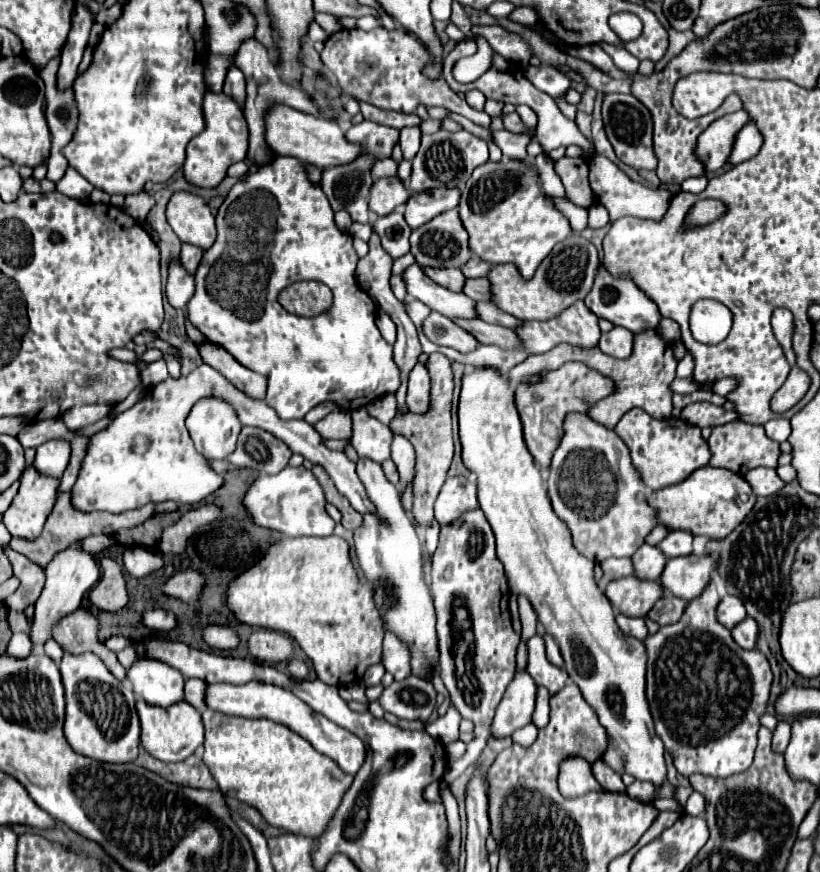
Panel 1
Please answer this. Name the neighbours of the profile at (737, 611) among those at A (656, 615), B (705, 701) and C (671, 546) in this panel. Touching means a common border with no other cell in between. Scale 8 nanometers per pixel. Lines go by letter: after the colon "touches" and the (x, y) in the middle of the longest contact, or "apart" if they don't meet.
A: apart
B: touches (717, 617)
C: apart

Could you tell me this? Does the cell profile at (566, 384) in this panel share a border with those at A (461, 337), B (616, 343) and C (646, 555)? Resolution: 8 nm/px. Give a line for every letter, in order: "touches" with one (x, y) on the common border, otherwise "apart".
A: apart
B: apart
C: apart

